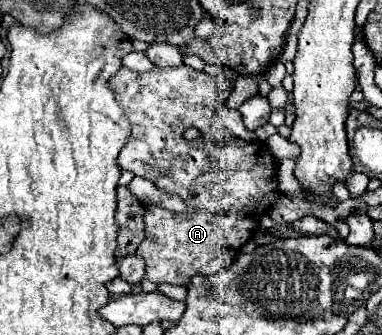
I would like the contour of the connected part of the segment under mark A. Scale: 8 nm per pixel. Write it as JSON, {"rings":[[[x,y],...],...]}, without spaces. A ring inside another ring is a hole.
{"rings":[[[185,64],[177,68],[155,66],[153,70],[143,74],[133,72],[129,68],[121,68],[115,76],[109,78],[109,88],[113,90],[117,102],[125,112],[125,118],[131,124],[131,134],[117,156],[119,168],[131,170],[135,176],[151,180],[157,188],[165,190],[167,194],[181,196],[181,200],[185,200],[187,206],[185,214],[175,214],[155,204],[143,204],[147,236],[143,244],[137,248],[137,254],[147,262],[145,278],[155,284],[169,282],[187,286],[193,274],[215,274],[227,268],[237,258],[241,246],[253,238],[253,232],[257,232],[257,208],[265,208],[267,212],[283,196],[277,184],[277,164],[267,144],[259,140],[245,142],[239,138],[231,138],[225,146],[217,146],[211,140],[209,132],[213,112],[215,108],[219,108],[219,90],[215,78],[205,72],[197,72]],[[191,126],[195,126],[205,138],[209,136],[209,140],[185,140],[183,132]]]}

